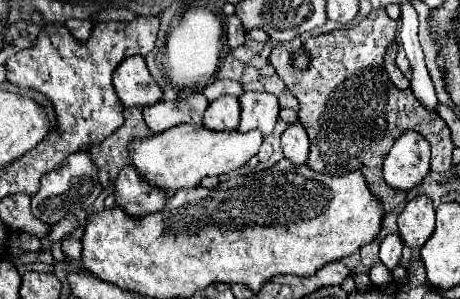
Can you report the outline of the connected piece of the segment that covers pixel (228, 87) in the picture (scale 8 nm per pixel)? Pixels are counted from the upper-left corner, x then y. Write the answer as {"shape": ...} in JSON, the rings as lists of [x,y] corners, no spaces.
{"shape":[[[215,79],[213,83],[205,85],[203,87],[203,95],[209,99],[209,101],[215,101],[217,97],[221,95],[233,95],[233,97],[239,97],[243,93],[243,87],[239,81],[231,81],[231,79]]]}

